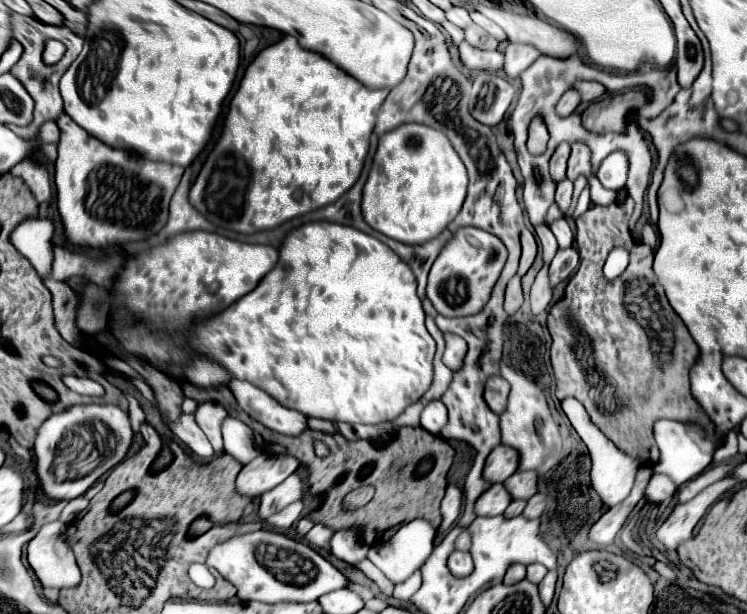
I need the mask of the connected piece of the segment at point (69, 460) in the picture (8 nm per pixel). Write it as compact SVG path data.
M72 405L68 411L50 415L36 431L36 475L48 499L74 499L86 493L108 469L118 465L132 443L128 413L116 405Z

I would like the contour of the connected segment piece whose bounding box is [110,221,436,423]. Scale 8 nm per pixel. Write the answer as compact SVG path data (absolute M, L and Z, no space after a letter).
M330 221L306 223L298 229L294 229L292 233L288 233L282 247L280 247L280 259L278 259L276 267L262 279L262 283L250 295L242 297L240 301L236 301L226 311L214 315L214 319L206 319L202 325L198 325L192 331L192 337L188 341L178 339L174 343L168 343L162 337L146 333L146 329L142 329L142 327L126 327L126 333L124 333L124 327L118 325L110 331L114 333L114 337L118 337L118 341L124 345L126 351L138 355L140 359L144 359L146 363L150 363L152 367L156 367L162 373L168 373L166 363L186 363L188 349L198 349L198 351L204 351L204 353L212 355L236 379L250 381L256 387L264 389L280 405L296 409L296 411L304 413L306 417L320 417L320 419L328 419L328 421L334 421L334 423L338 423L338 421L346 421L346 423L384 423L388 419L398 417L410 403L414 403L430 387L430 383L432 383L432 359L434 359L434 351L436 351L436 343L434 343L432 335L428 333L428 329L424 325L424 309L422 309L420 297L416 295L416 279L414 279L410 267L394 251L390 251L390 247L382 245L376 237L366 235L366 233L354 229L354 227L346 227L346 225L338 225L338 223L330 223Z

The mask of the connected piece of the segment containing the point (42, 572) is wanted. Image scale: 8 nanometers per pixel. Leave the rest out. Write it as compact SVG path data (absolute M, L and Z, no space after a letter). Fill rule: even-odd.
M56 520L47 523L26 547L26 557L42 587L76 587L82 581L74 553L66 543L67 525Z

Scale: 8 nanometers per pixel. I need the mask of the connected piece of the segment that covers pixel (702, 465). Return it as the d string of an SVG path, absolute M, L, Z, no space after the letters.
M656 421L652 427L656 445L660 449L660 461L652 467L654 473L668 475L678 487L688 483L690 479L698 477L712 462L712 441L706 441L706 435L700 431L700 427L692 427L678 421Z

